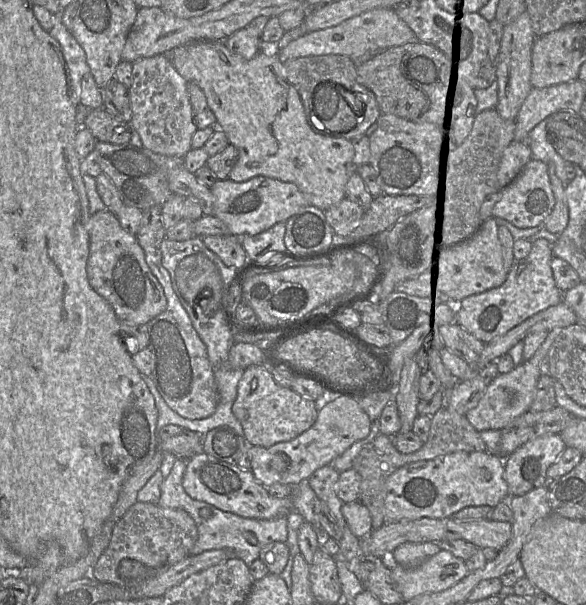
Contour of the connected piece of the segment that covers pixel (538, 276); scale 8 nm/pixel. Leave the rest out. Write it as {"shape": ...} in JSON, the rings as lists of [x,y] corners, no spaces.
{"shape":[[[545,238],[534,240],[530,253],[524,259],[515,261],[508,272],[505,282],[501,286],[461,300],[461,308],[458,312],[458,324],[484,343],[488,343],[497,337],[505,335],[508,331],[538,312],[559,304],[563,301],[563,292],[555,284],[551,268],[553,257],[553,243]]]}

